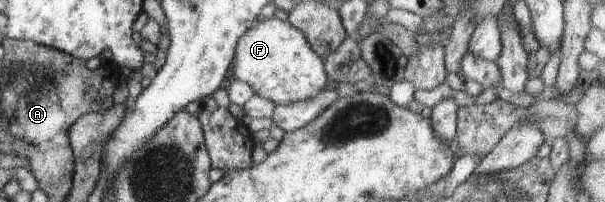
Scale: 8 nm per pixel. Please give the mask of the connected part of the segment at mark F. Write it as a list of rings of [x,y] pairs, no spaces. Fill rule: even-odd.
[[[275,17],[256,21],[239,39],[231,63],[232,78],[253,87],[254,95],[273,101],[276,105],[289,105],[317,97],[329,83],[324,59],[309,47],[305,34],[287,20]]]

